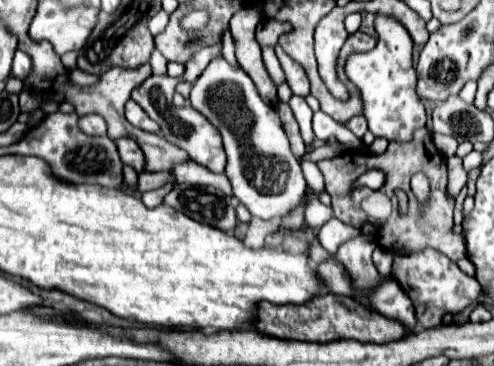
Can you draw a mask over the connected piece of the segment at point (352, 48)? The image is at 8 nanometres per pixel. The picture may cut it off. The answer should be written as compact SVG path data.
M356 32L356 34L350 34L346 44L342 46L340 50L340 60L338 60L338 74L340 74L340 80L344 84L348 84L346 80L346 74L344 74L344 62L346 62L346 56L352 54L352 52L368 52L376 46L376 40L364 32Z

